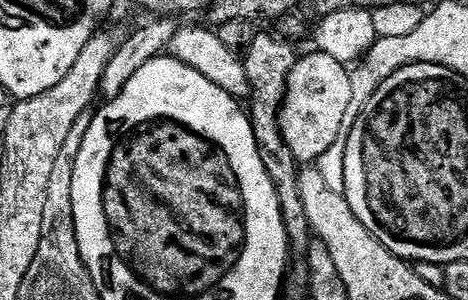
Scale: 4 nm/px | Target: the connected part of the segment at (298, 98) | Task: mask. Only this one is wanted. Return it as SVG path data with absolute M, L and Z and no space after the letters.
M312 50L312 55L296 58L289 73L287 92L279 109L281 137L293 153L296 164L311 165L337 141L341 133L341 121L349 109L351 96L351 71L341 61L333 61L324 51Z

